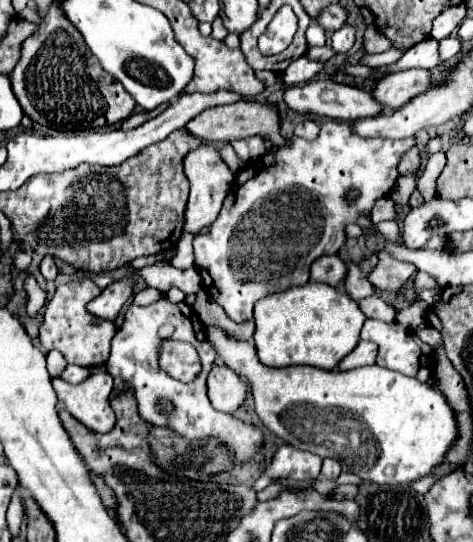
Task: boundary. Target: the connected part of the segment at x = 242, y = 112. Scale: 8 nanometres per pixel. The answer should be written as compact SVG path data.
M238 100L234 104L226 106L216 106L208 108L202 114L194 116L186 126L190 134L206 140L206 142L234 142L240 138L250 138L250 136L260 136L276 146L285 146L286 140L280 136L280 112L274 104L270 102L258 102L258 100Z

